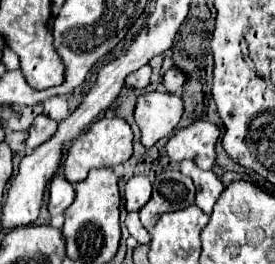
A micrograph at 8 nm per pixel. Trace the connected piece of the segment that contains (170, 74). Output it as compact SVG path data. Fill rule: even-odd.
M171 67L165 75L163 75L163 85L169 93L181 93L181 87L185 83L185 75L177 69L177 67Z

